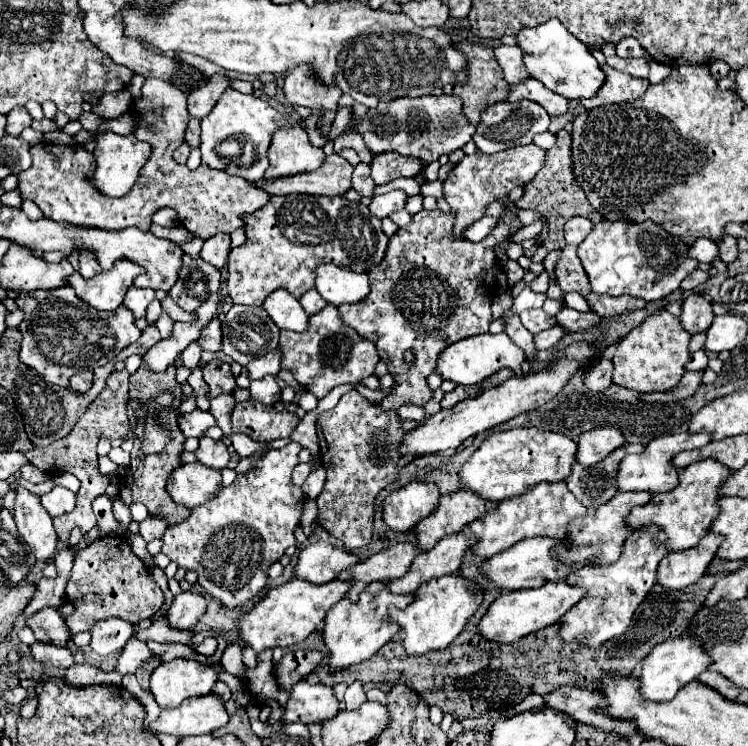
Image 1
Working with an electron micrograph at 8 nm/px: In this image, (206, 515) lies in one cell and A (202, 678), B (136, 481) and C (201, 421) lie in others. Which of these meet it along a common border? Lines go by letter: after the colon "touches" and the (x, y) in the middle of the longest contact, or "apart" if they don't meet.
A: apart
B: touches (183, 520)
C: apart

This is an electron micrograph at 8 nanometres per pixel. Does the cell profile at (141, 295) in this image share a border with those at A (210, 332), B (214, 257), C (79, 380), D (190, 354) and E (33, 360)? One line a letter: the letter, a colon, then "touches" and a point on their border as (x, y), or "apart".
A: apart
B: apart
C: apart
D: apart
E: touches (129, 311)

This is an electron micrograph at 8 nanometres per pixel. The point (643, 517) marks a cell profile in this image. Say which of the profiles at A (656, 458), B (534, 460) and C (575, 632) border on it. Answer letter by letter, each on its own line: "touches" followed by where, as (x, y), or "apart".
A: touches (673, 488)
B: apart
C: touches (656, 535)

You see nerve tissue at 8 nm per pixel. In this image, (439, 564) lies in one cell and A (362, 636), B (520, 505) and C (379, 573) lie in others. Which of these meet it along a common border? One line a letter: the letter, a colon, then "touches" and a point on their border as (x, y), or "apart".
A: touches (398, 593)
B: touches (473, 535)
C: touches (408, 569)

